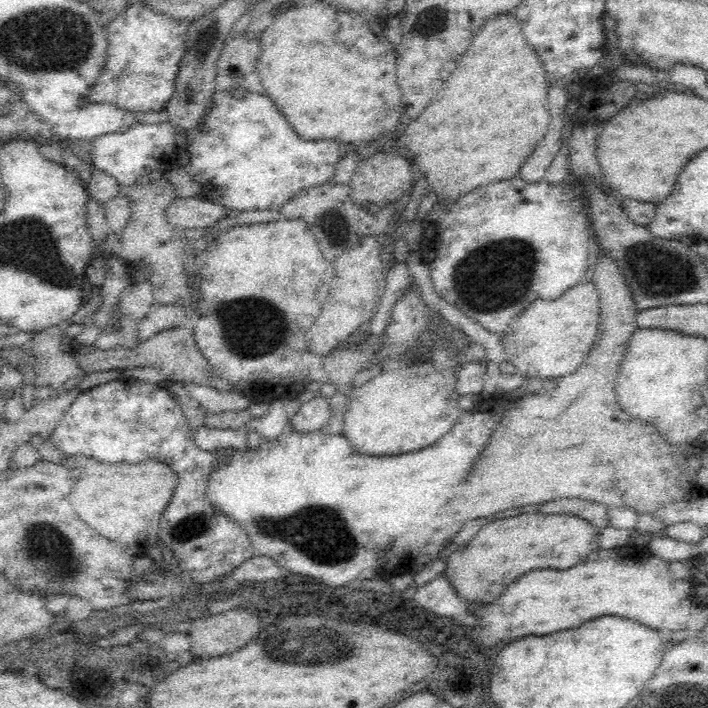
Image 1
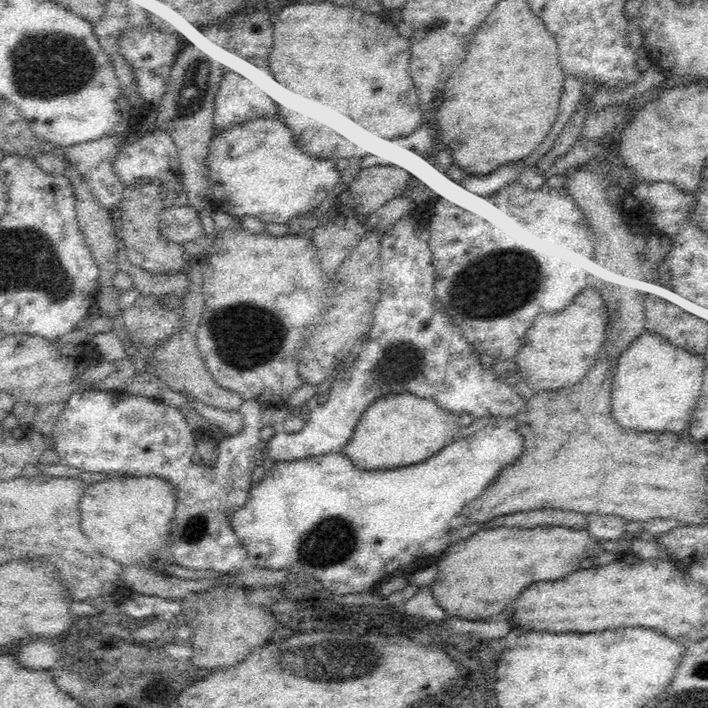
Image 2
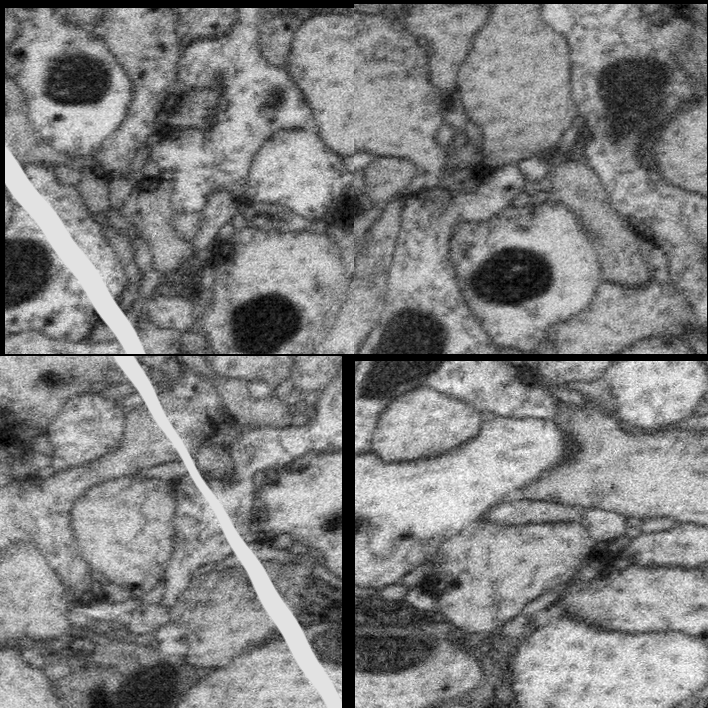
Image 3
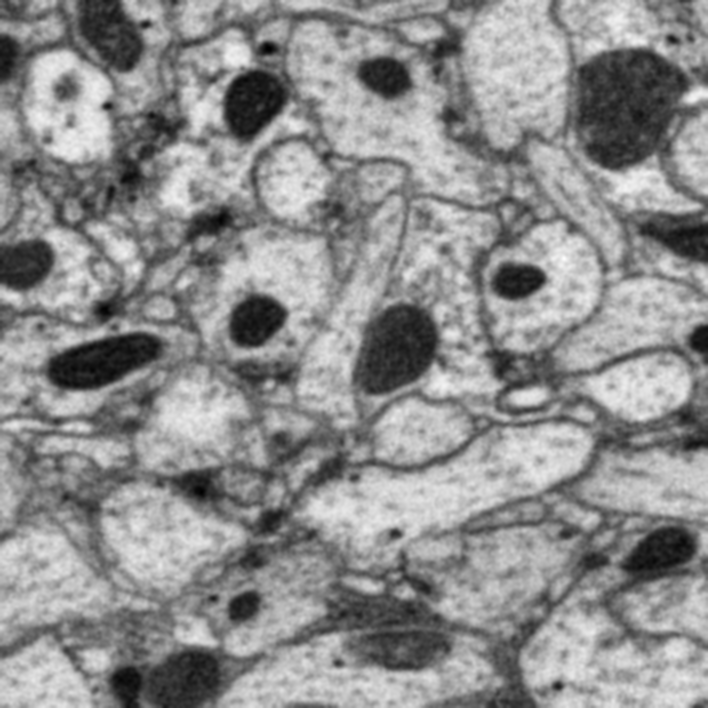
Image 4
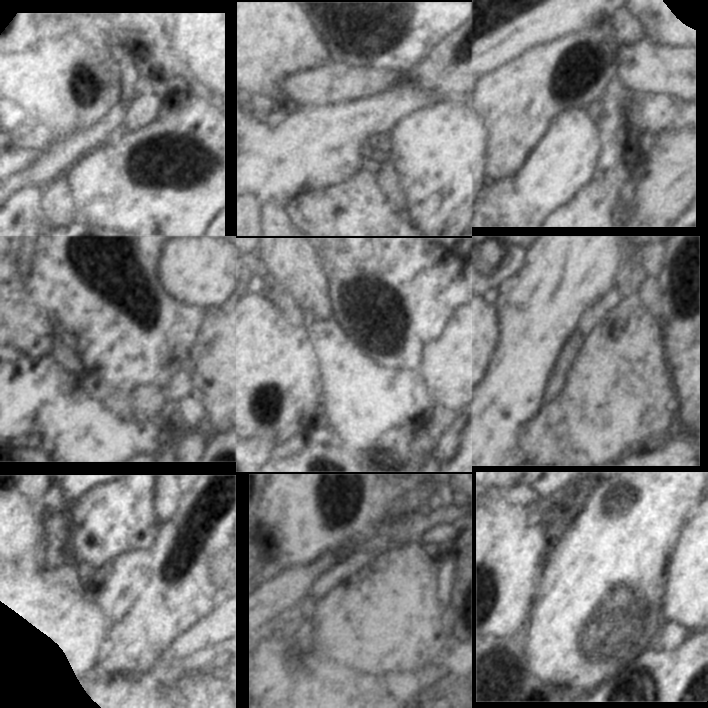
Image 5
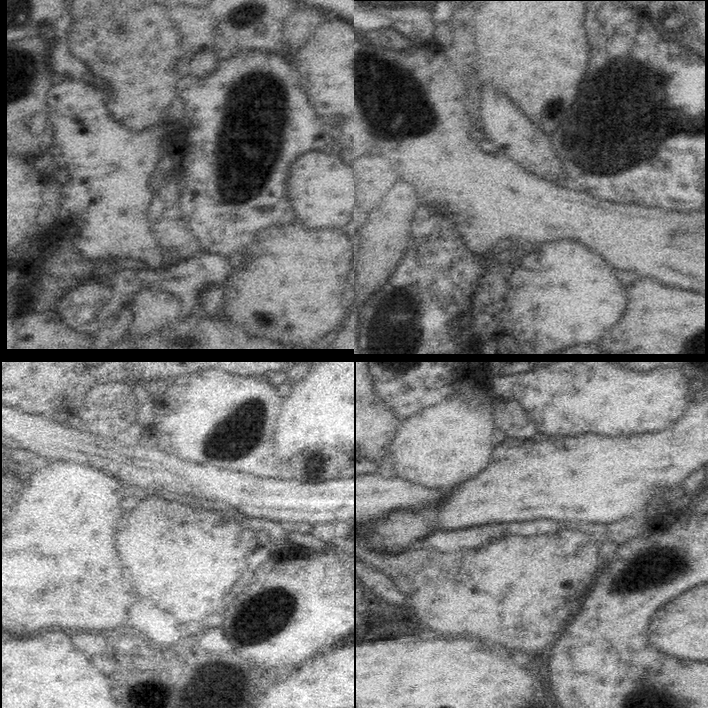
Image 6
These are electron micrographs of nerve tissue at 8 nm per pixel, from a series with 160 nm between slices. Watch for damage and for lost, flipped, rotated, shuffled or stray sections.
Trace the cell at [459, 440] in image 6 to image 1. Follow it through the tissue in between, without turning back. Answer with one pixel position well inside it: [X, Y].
[405, 410]

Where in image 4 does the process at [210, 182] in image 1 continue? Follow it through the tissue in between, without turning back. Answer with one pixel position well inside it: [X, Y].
[295, 187]

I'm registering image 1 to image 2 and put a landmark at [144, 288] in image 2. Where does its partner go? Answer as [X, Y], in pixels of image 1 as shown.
[148, 280]

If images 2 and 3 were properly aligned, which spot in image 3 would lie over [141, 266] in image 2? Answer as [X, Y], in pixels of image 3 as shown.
[159, 260]

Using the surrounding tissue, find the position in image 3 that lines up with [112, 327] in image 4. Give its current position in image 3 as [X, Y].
[110, 340]

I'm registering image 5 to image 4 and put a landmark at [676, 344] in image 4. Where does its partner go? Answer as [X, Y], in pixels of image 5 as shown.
[552, 101]

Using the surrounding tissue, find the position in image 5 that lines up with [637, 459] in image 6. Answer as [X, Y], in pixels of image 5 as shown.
[604, 204]

